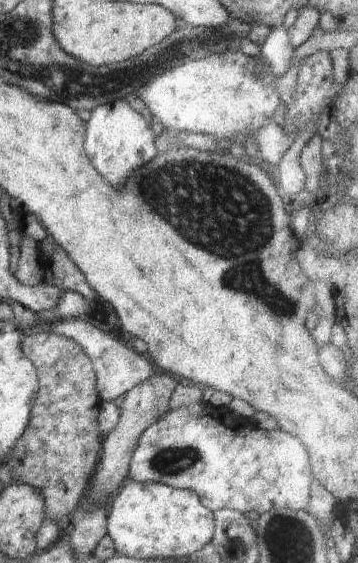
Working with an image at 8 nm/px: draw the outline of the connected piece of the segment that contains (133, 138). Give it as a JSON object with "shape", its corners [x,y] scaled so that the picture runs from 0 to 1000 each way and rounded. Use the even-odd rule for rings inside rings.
{"shape":[[[349,176],[282,185],[254,197],[243,215],[237,272],[254,279],[260,298],[313,332],[344,332],[358,313],[441,275],[430,258],[433,240],[405,211],[405,202],[377,197]]]}

